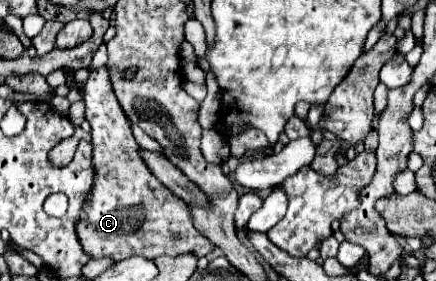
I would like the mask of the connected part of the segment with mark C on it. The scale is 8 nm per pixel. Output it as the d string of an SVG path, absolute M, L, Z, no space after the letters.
M106 67L90 71L84 85L84 103L86 119L92 125L94 183L82 205L76 233L86 255L90 255L90 259L110 257L112 261L122 261L130 255L154 259L158 255L178 257L192 253L204 257L212 253L214 245L194 229L186 203L166 185L158 183L138 155L140 147L134 141L130 121L112 91Z

